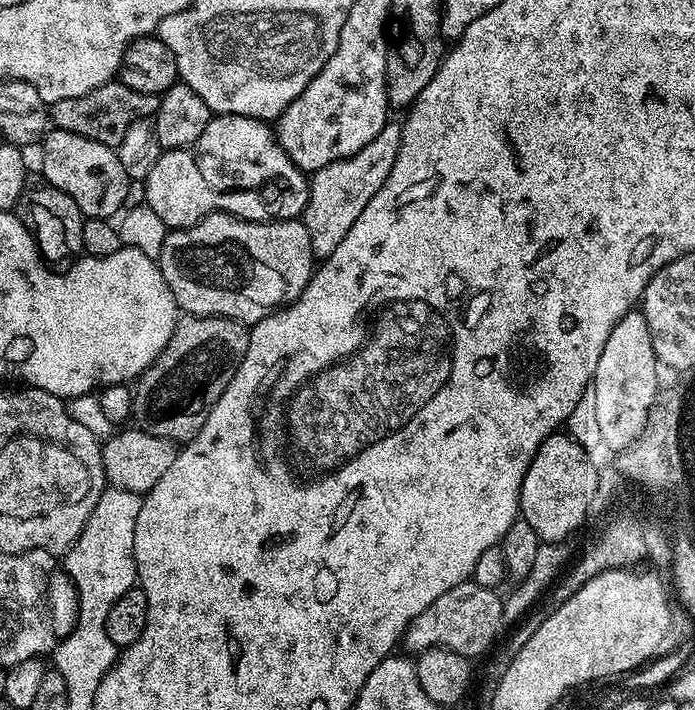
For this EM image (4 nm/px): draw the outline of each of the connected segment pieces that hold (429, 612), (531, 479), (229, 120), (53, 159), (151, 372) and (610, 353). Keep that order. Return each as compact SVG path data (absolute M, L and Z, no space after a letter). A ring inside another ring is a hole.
M471 582L454 586L454 590L446 590L442 598L430 602L430 606L426 606L426 610L410 622L404 632L403 647L408 647L407 651L412 654L425 652L427 648L445 648L469 658L477 658L484 651L487 653L497 643L496 631L502 628L500 619L506 604L500 601L500 594L495 588Z
M567 434L547 436L538 446L526 478L522 478L520 491L520 516L533 527L544 542L564 542L576 527L586 520L587 507L594 490L597 465L588 457L586 450Z
M213 115L202 130L202 138L188 148L161 151L154 170L142 182L143 203L162 218L168 230L189 228L206 218L211 212L225 212L240 220L294 220L304 215L308 204L309 177L301 168L294 166L276 140L275 131L265 121L249 116Z
M52 128L43 137L43 144L43 179L70 194L85 217L106 220L115 217L125 207L130 181L126 170L122 170L122 162L118 162L115 148L107 148L102 142L61 128Z
M181 315L162 354L135 381L132 415L135 427L146 434L176 441L183 446L206 426L214 402L234 378L246 354L249 329L238 320L221 316Z
M633 310L626 313L614 326L614 330L610 330L610 336L606 338L606 346L602 346L602 358L598 358L598 366L590 390L594 394L594 411L598 417L598 430L602 430L605 449L627 448L637 433L642 431L647 415L650 414L651 406L658 399L655 384L654 346L650 342L650 326L646 326L643 311Z

